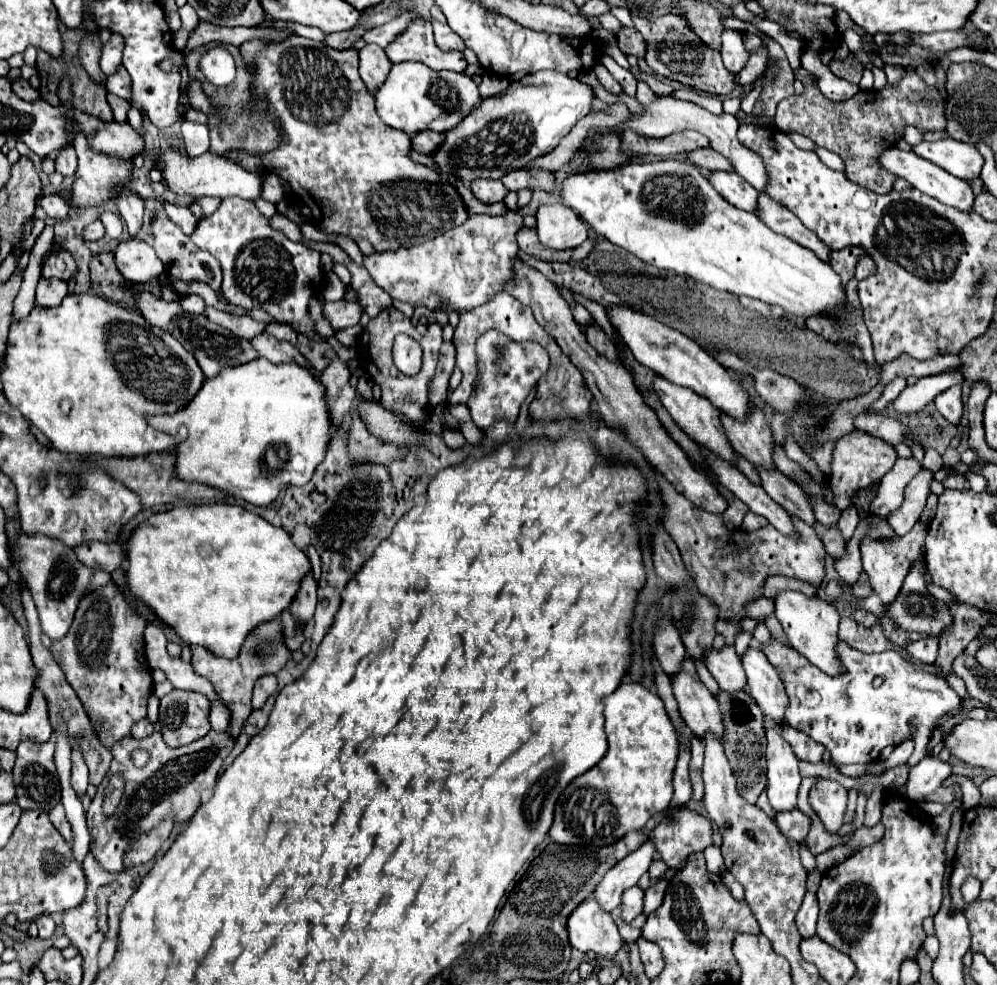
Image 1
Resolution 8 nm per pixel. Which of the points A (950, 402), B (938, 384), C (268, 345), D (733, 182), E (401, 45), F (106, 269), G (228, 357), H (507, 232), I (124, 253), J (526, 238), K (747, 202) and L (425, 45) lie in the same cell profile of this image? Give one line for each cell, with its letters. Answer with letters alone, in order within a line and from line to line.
A
B
C
D K
E L
F
G
H
I
J

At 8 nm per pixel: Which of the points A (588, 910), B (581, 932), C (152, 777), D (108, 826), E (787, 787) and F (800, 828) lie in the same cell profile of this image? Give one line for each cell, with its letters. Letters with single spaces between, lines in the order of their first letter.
A B
C D
E
F

